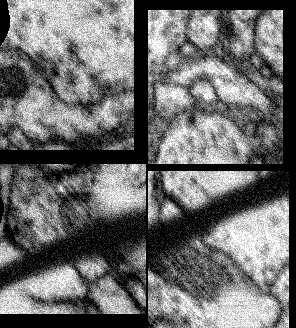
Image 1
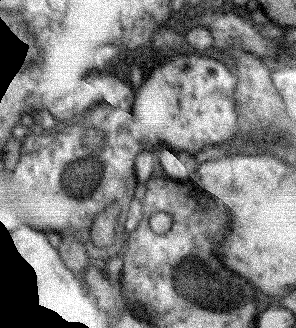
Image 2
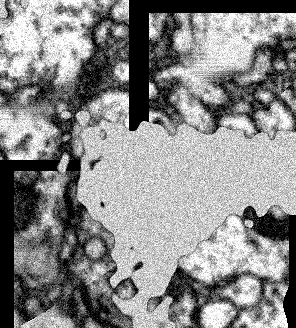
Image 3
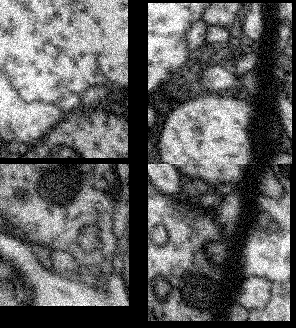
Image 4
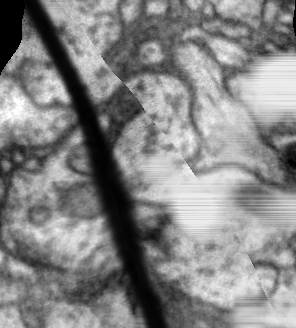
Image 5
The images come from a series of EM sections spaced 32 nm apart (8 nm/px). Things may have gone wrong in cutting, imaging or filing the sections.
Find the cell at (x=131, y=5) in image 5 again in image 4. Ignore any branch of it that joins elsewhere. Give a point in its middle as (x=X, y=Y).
(x=197, y=36)

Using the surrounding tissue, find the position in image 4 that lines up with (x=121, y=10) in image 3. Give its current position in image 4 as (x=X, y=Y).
(x=213, y=16)

